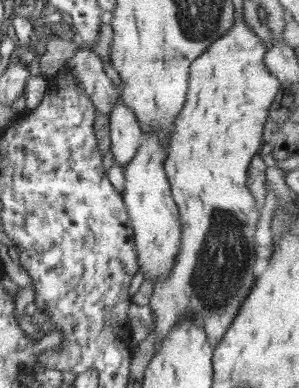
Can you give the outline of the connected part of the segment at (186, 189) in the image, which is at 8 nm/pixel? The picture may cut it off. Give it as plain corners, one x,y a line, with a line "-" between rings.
236,18
232,29
214,41
214,43
211,43
206,48
206,51
190,64
186,101
179,111
178,117
175,119
171,140
169,141
169,147
167,149
167,159
163,162
164,173
166,173
168,183
170,183
170,193
179,211
179,219
182,227
182,243
180,244
176,261
169,275
163,280
158,278
155,281
155,286
153,286
154,293
152,293
152,297
150,297
149,305
150,308
152,308
154,318
153,337
155,338
156,344
160,343
160,341
170,333
175,323
182,321
183,317
189,315
189,313
193,313
195,319
201,323
201,327
203,327
203,330
206,332
208,341
216,339
216,341
220,342
226,330
238,315
242,304
244,304
244,300
250,295
250,290
254,287
256,278
254,276
254,270
252,269
254,261
256,261
254,236
256,229
258,229
260,212
256,209
256,199
254,199
254,195
250,193
246,181
248,181
248,166
250,166
250,162
252,162
254,155
259,153
261,147
265,146
263,141
264,126
268,119
270,106
281,84
281,81
270,73
270,70
264,63
264,56
267,51
266,44
248,28
246,23
240,22
240,20

